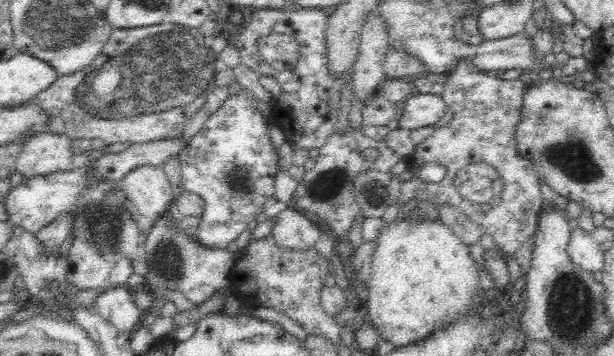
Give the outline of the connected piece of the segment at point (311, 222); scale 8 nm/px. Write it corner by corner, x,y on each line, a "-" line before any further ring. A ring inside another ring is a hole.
289,206
274,218
269,236
278,248
306,252
313,249
322,231
317,221

